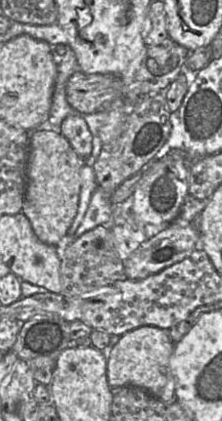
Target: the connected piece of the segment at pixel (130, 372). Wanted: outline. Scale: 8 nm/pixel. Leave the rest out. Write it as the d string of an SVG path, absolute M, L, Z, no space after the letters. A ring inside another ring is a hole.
M141 326L120 336L107 357L107 381L111 388L134 386L141 388L163 402L175 402L175 380L170 358L175 343L169 331L155 326Z

